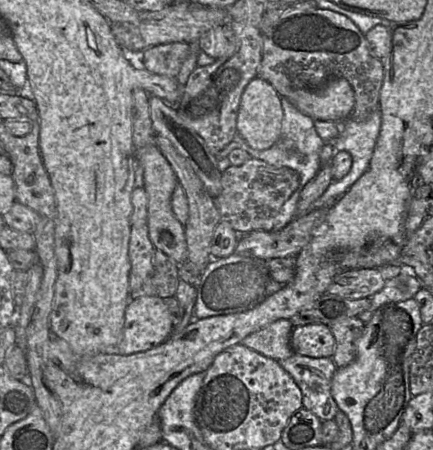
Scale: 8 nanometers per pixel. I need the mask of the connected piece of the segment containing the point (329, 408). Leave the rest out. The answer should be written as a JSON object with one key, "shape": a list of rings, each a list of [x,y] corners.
{"shape":[[[294,353],[291,357],[278,362],[300,388],[303,408],[315,414],[322,421],[334,420],[339,408],[331,393],[331,381],[338,367],[332,358],[312,358]]]}

